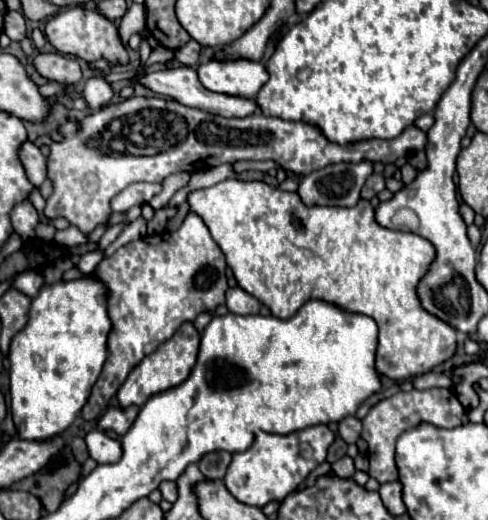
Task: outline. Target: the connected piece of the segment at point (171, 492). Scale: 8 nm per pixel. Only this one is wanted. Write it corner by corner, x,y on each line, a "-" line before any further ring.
164,481
160,484
160,490
163,494
162,498
169,501
170,503
174,503
178,498
178,488
176,482
172,481

